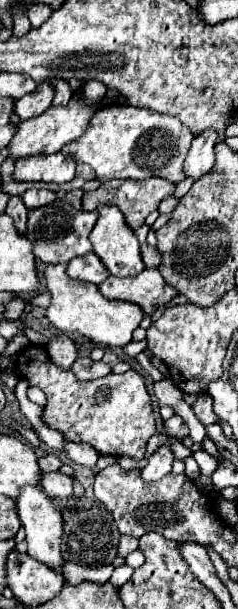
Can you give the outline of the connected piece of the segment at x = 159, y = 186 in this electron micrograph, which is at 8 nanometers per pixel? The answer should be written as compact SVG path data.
M151 177L147 181L107 181L99 189L83 195L83 209L93 211L101 203L111 203L121 209L131 229L145 223L145 217L159 207L159 203L173 195L175 183Z

